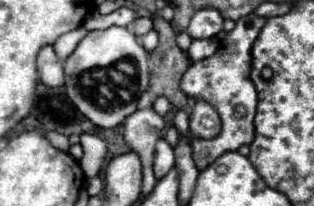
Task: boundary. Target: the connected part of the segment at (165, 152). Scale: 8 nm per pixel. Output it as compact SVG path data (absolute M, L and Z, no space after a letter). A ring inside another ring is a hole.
M165 138L157 140L157 148L155 148L155 176L163 178L171 168L175 166L175 154L173 148L169 146L169 142Z

